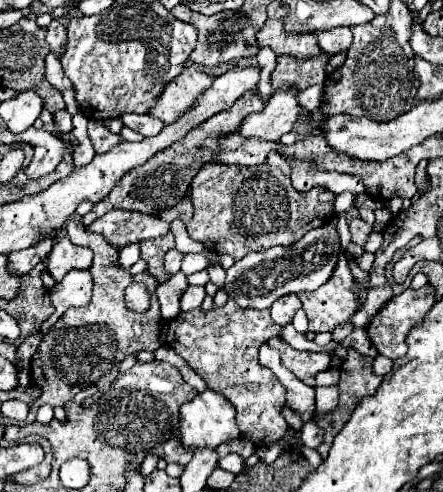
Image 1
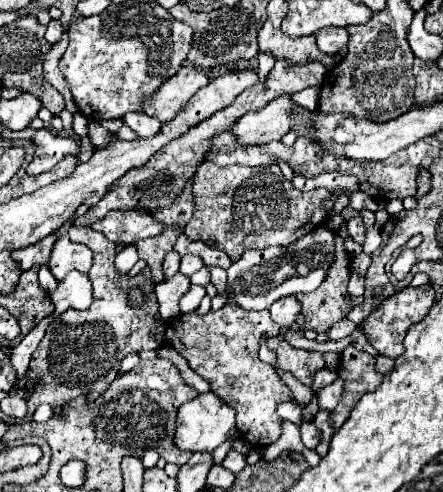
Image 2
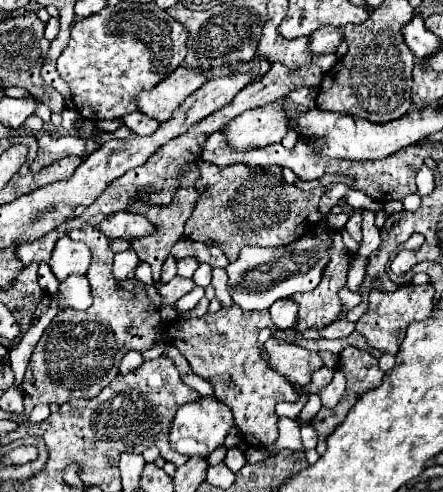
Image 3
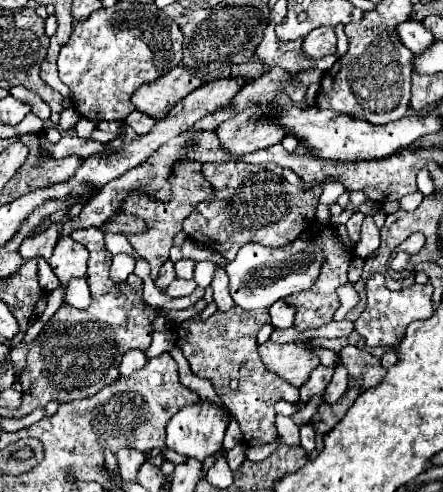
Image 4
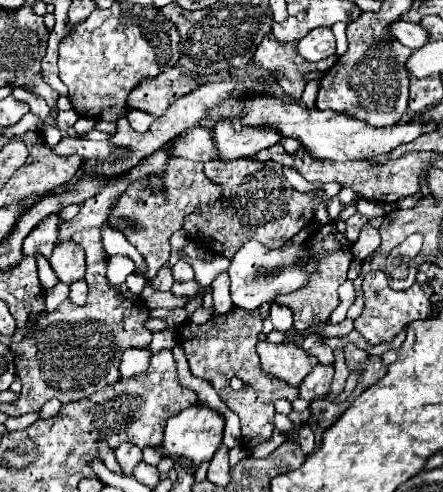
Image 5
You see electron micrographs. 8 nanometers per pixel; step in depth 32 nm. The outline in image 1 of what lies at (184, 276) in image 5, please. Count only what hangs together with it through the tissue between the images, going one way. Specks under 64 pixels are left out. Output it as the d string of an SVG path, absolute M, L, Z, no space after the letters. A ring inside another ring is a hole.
M186 254L182 260L182 272L186 276L200 272L200 270L206 270L208 266L210 266L210 258L206 254Z

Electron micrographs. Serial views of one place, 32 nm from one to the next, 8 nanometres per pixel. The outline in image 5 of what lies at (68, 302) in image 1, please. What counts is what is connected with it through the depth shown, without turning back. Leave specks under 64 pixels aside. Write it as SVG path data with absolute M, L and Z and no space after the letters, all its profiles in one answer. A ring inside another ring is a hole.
M76 280L76 282L72 282L68 300L70 300L72 304L76 304L76 306L86 306L86 296L88 296L86 280Z

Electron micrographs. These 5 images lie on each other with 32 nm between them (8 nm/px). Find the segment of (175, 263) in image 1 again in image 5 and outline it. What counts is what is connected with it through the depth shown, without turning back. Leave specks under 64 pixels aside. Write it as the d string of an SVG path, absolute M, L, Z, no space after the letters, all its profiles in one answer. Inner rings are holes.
M164 264L162 268L160 268L160 272L158 272L158 276L152 280L152 286L156 288L156 290L170 290L170 286L172 286L172 268L170 268L170 264Z

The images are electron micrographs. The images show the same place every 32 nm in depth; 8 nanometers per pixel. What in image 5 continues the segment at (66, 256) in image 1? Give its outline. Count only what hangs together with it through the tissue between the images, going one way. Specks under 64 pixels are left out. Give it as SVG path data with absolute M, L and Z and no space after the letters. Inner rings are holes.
M62 240L60 244L56 244L56 248L50 256L50 266L56 272L60 282L72 284L72 282L84 278L86 254L72 240Z

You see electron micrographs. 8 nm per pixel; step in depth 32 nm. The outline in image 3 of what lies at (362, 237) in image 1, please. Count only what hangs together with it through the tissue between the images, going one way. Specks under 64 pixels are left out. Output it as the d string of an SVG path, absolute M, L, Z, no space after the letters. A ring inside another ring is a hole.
M356 212L354 216L350 216L350 220L346 222L346 232L356 240L356 242L362 242L362 214Z

